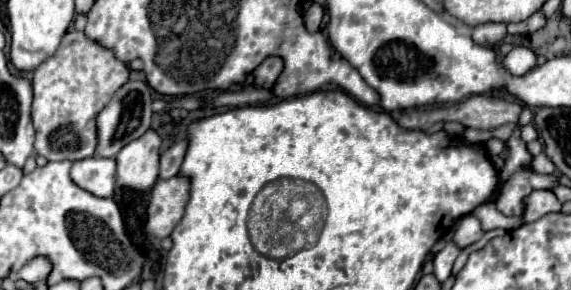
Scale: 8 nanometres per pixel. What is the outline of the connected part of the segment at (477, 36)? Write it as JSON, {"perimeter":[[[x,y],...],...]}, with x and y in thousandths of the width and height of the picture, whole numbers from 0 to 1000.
{"perimeter":[[[849,79],[828,100],[828,141],[839,155],[870,155],[884,134],[888,100],[881,79]]]}

